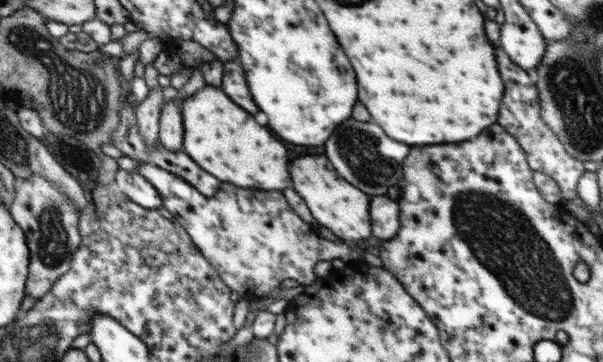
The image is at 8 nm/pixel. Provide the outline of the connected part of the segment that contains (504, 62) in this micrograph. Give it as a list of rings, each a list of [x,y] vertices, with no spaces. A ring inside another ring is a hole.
[[[486,22],[486,36],[490,42],[496,46],[496,62],[500,76],[506,84],[506,92],[500,104],[498,112],[498,124],[502,126],[506,133],[509,133],[517,142],[524,152],[530,168],[533,171],[540,171],[551,176],[560,187],[564,201],[570,201],[577,196],[577,186],[580,177],[585,173],[584,163],[568,155],[562,142],[554,135],[554,131],[542,121],[542,108],[540,107],[540,96],[535,84],[533,73],[518,68],[516,64],[510,62],[506,52],[498,46],[500,40],[500,24],[498,22]]]

